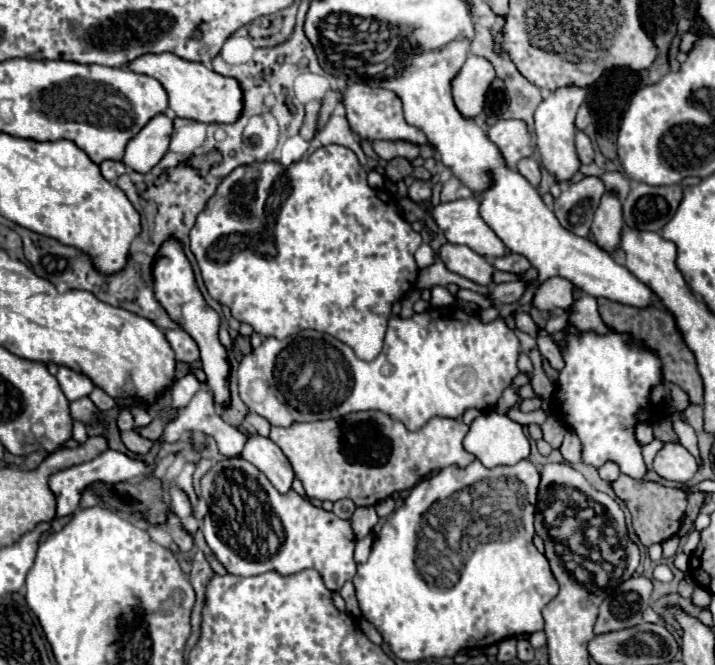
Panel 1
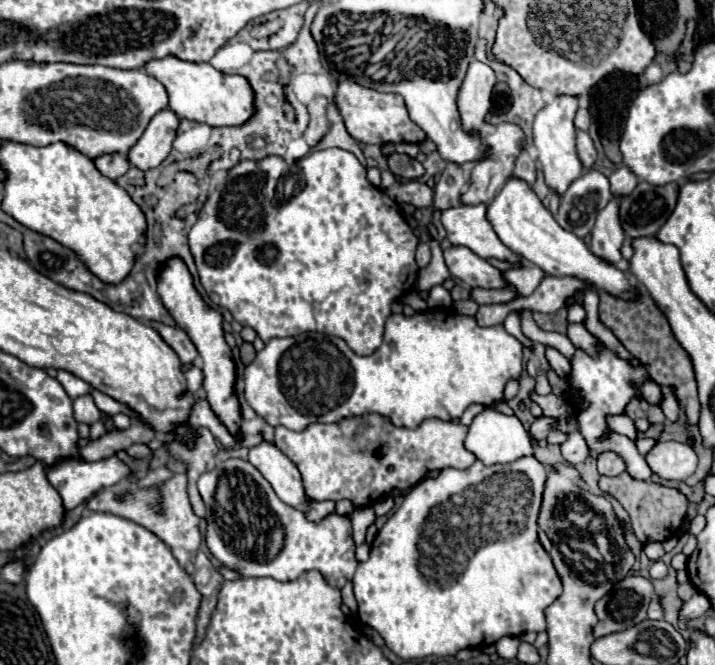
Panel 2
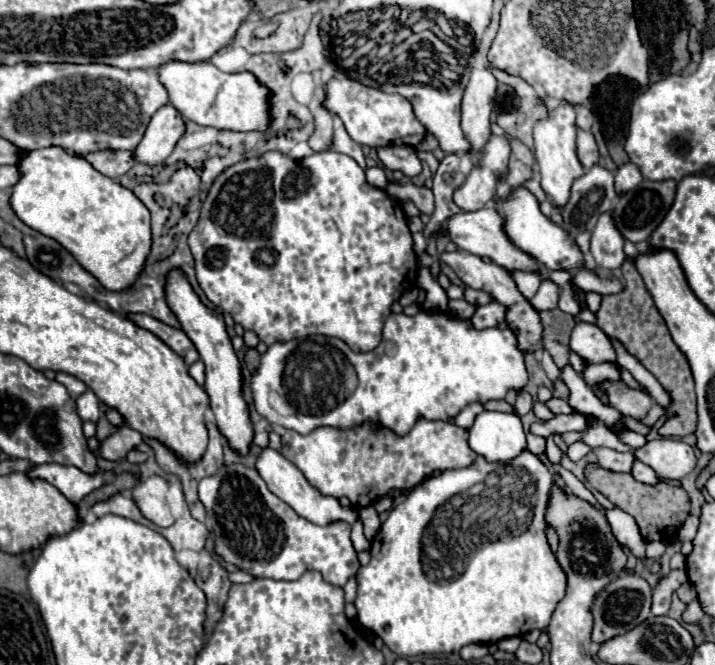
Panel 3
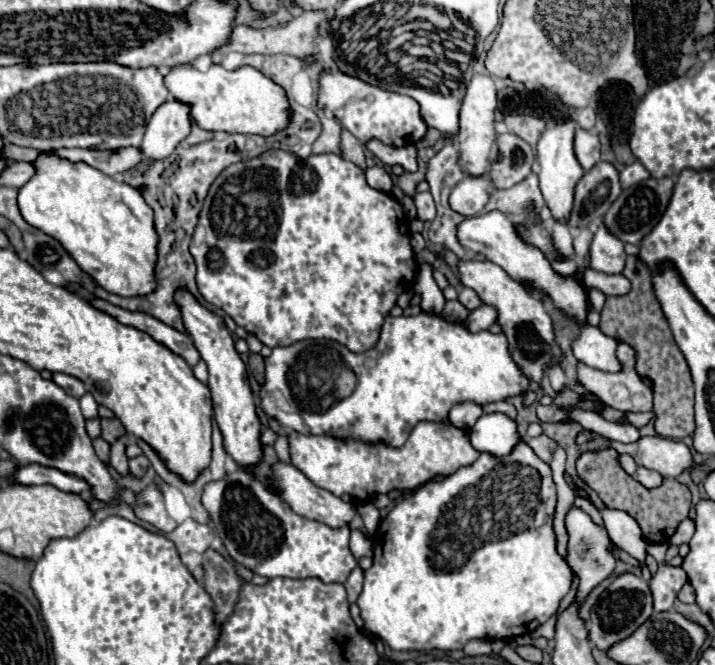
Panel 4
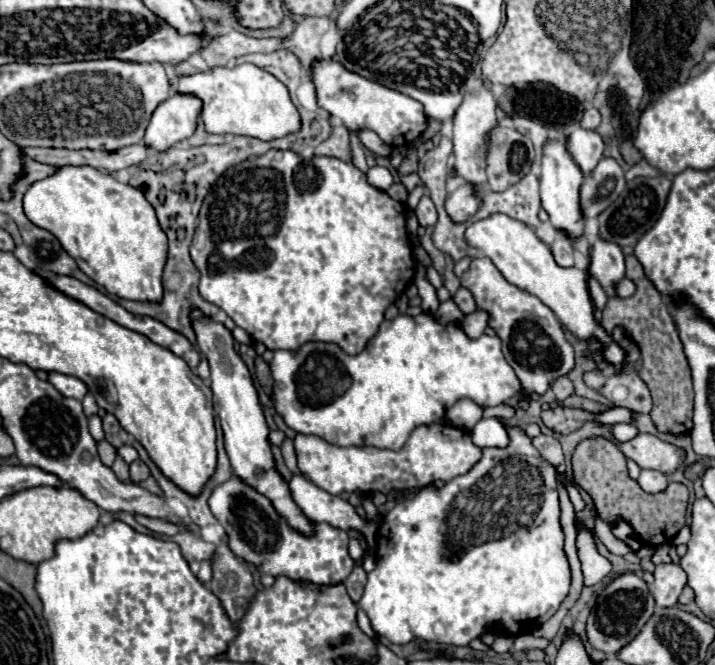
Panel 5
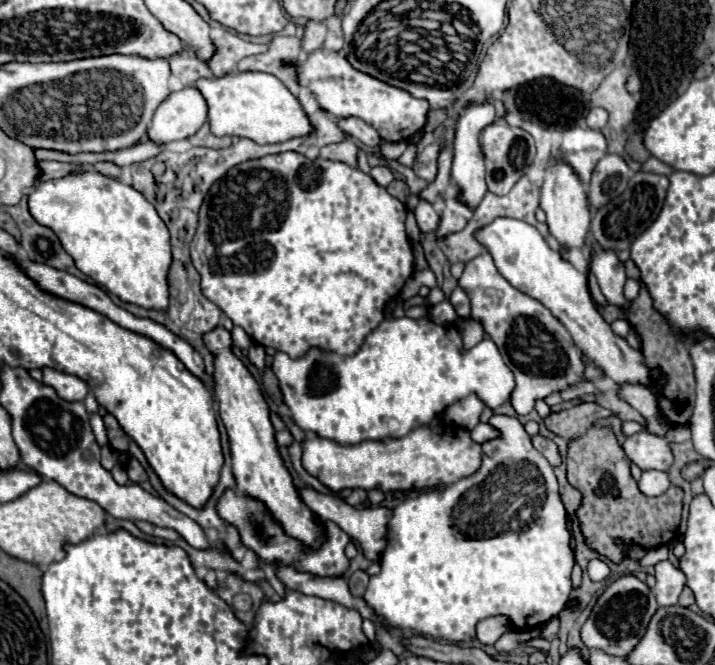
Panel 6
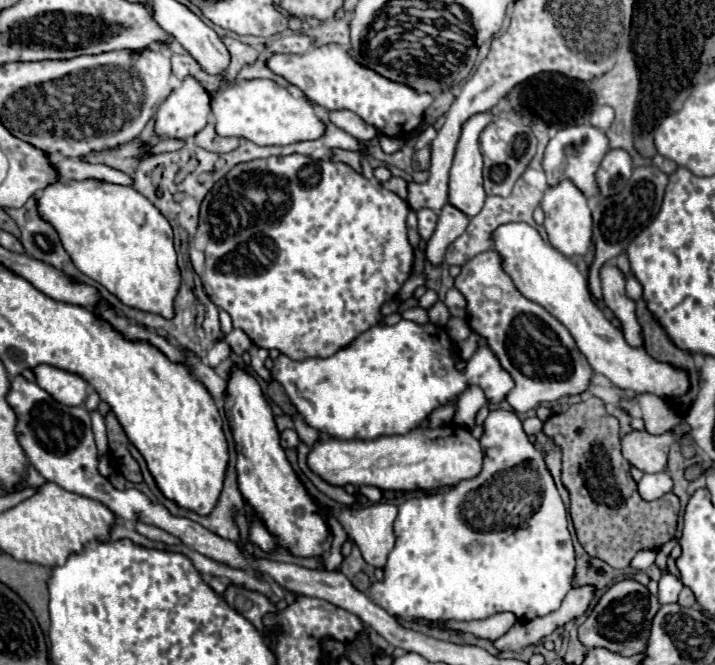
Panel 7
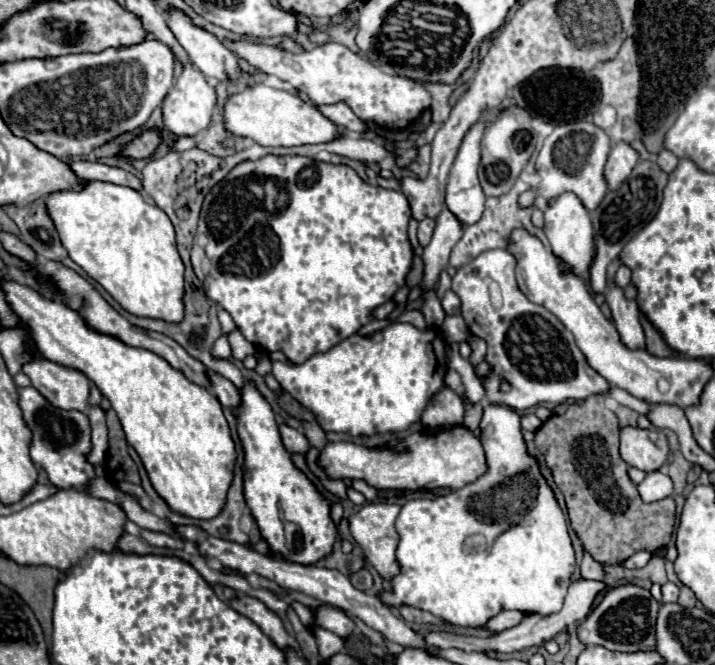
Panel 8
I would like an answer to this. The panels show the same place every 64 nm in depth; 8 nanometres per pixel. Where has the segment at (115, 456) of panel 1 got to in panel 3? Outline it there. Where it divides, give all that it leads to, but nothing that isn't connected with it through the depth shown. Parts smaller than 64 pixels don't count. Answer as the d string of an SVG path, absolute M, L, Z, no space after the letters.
M62 464L30 466L28 472L34 472L34 478L38 480L46 480L54 484L74 504L78 504L82 496L90 494L92 490L112 480L112 474L106 470L100 470L96 476L84 476L84 472L80 472L78 468L64 468Z

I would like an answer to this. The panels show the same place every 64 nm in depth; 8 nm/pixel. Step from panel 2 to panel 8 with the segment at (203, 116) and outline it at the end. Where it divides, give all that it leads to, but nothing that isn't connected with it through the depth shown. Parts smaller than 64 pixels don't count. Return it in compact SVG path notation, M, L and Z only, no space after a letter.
M266 84L246 86L242 92L228 98L224 106L226 128L244 138L252 138L262 146L304 146L304 144L324 144L342 136L332 120L320 114L310 102L286 90L276 90Z

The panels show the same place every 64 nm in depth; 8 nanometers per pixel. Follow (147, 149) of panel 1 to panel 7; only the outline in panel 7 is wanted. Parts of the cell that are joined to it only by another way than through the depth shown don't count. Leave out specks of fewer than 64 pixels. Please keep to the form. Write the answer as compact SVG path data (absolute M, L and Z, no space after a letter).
M186 76L182 86L172 90L156 112L156 134L172 138L192 138L208 124L212 98L194 78Z

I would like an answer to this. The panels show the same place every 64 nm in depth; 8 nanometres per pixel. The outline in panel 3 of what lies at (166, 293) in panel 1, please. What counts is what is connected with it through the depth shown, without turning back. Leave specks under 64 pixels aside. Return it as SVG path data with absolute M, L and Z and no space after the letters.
M176 272L176 276L172 276L172 280L168 280L168 306L172 308L172 312L176 312L180 324L182 324L182 330L194 342L196 350L200 352L202 362L206 364L204 390L210 396L210 408L216 416L216 424L218 424L220 432L226 436L226 440L234 452L238 452L240 456L246 456L250 452L250 446L254 440L254 426L250 420L250 406L242 392L242 366L232 348L222 314L206 308L200 302L200 298L196 296L196 292L192 290L192 286L188 284L188 280L184 280L184 276L180 276L180 272Z

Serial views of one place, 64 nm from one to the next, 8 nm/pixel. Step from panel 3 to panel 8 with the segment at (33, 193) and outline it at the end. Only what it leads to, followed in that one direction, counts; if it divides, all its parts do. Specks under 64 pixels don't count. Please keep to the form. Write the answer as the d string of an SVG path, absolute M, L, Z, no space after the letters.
M88 182L82 192L54 192L46 206L68 256L126 312L138 318L154 318L170 324L184 320L184 262L176 250L174 226L158 206L150 206L142 194L132 188L108 182Z

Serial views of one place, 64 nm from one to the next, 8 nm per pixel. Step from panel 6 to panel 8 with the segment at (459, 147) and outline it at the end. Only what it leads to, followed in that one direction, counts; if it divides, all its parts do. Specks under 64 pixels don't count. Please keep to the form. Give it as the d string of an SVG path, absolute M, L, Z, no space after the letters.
M476 122L470 132L464 136L460 152L454 160L454 166L450 168L450 176L448 176L448 186L446 186L446 208L462 222L464 228L476 224L484 212L484 192L480 188L478 182L478 162L480 162L480 138L484 132L484 124Z

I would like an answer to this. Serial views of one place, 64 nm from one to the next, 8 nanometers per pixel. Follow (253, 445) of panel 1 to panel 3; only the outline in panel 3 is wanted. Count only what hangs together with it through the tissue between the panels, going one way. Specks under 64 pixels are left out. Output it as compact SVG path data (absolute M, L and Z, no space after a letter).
M266 448L260 454L260 458L256 462L256 468L258 468L262 480L266 482L268 490L274 492L280 500L284 500L298 516L304 516L306 520L310 520L314 524L332 524L332 522L338 522L338 520L356 520L356 510L352 506L342 506L338 502L338 498L326 496L320 490L316 490L306 480L306 476L290 460L286 460L280 452L276 452L272 448Z

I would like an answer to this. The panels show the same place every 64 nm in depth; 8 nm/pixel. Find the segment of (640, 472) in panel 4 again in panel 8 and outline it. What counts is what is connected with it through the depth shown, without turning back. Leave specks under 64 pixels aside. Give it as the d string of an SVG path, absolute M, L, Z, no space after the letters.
M656 470L656 472L650 472L646 474L646 478L638 484L638 492L640 492L640 498L644 502L658 502L658 500L664 500L672 494L672 480Z

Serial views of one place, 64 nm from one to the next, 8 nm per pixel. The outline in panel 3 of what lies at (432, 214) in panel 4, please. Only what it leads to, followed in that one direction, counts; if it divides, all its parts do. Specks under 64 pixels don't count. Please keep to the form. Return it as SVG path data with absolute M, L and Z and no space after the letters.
M388 184L386 192L388 192L388 196L394 198L394 200L398 200L398 202L412 200L412 202L416 204L416 208L420 210L420 214L430 216L430 214L434 212L434 196L432 196L432 190L428 190L428 188L424 188L424 186Z

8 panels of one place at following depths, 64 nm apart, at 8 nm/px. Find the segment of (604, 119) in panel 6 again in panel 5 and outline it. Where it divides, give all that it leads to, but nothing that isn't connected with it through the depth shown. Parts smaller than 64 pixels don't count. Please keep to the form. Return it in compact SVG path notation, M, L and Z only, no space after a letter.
M588 108L582 116L582 126L588 130L596 130L600 126L600 112L596 108Z

